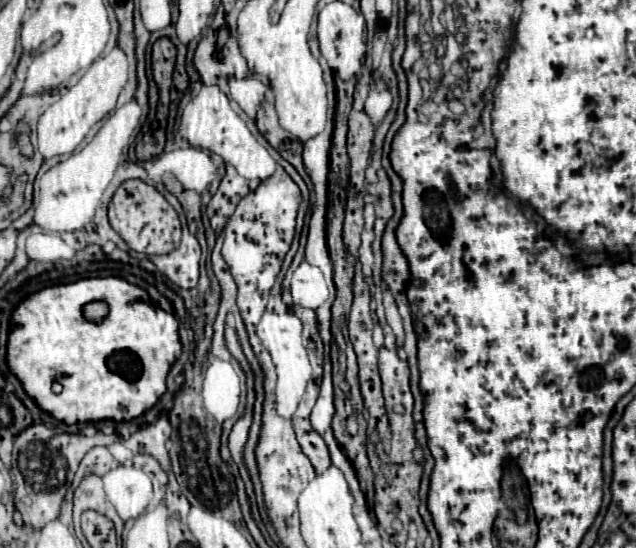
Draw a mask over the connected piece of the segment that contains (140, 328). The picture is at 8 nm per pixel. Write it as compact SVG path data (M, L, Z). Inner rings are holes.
M96 277L96 279L80 279L76 283L68 283L68 285L54 285L54 287L46 287L38 293L34 293L32 297L28 297L26 301L22 301L14 315L12 315L12 327L10 327L10 335L8 335L8 353L6 353L6 359L8 359L8 365L10 369L14 371L14 375L22 381L26 393L36 399L38 407L48 411L50 415L54 415L56 419L64 421L64 423L86 423L86 421L102 421L102 419L114 419L114 421L130 421L134 417L140 417L142 413L150 411L158 399L164 395L166 391L166 375L172 367L172 363L180 357L180 351L182 351L182 345L180 345L180 337L178 337L178 321L174 315L166 313L164 309L160 309L152 299L150 295L140 289L138 285L132 285L120 277ZM94 299L102 299L110 305L110 315L100 323L100 325L94 325L90 321L84 319L82 315L82 305L88 303L88 301L94 301ZM54 381L58 381L62 385L62 391L60 393L54 393L52 391L52 385Z

